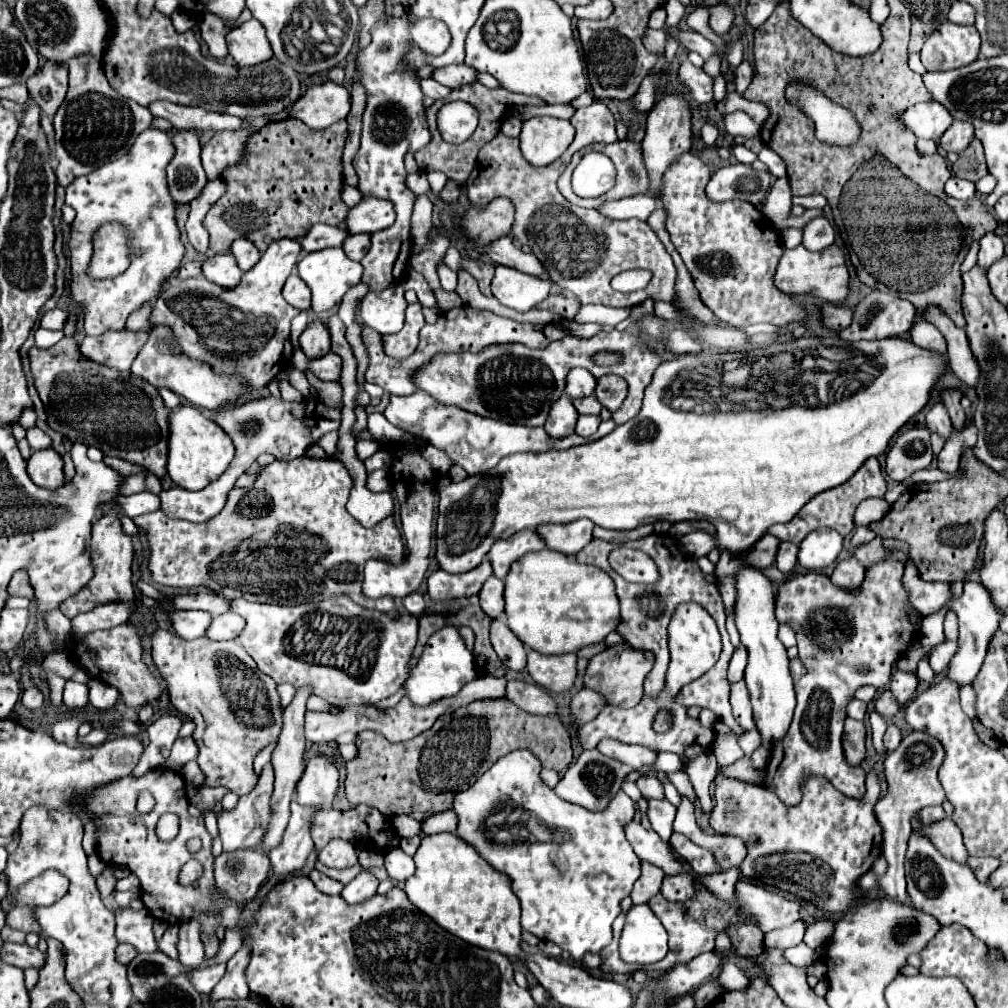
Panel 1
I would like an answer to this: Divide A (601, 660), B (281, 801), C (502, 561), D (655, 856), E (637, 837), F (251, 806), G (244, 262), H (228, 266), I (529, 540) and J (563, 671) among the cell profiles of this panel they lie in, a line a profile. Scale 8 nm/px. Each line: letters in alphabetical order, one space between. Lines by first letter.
A
B
C I
D E
F
G
H
J

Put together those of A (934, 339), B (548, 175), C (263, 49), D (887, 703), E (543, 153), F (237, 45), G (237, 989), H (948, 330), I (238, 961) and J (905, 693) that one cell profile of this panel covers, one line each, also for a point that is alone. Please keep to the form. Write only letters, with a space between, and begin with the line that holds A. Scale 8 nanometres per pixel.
A
B
C F
D
E
G I
H
J

